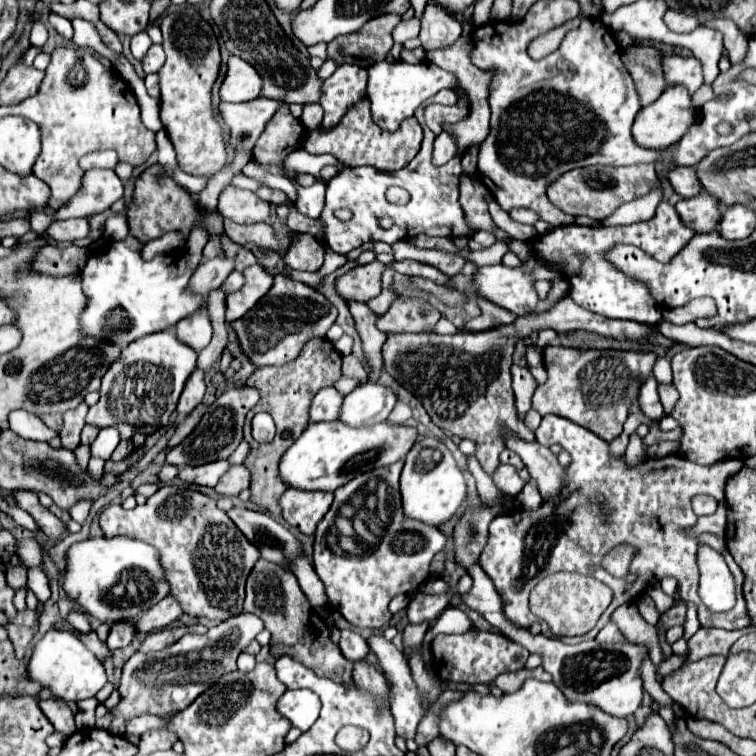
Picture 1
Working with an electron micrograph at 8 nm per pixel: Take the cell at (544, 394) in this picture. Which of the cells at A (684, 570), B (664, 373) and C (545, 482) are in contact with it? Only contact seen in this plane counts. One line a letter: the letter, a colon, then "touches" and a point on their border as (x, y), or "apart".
A: touches (579, 425)
B: touches (654, 365)
C: apart

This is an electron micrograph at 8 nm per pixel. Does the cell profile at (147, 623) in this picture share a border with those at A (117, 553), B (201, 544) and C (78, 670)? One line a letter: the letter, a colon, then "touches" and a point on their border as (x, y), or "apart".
A: touches (149, 608)
B: touches (177, 603)
C: apart

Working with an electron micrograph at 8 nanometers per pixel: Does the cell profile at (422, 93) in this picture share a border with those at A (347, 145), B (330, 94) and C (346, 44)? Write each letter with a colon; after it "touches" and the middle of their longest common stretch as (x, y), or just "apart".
A: touches (378, 125)
B: touches (367, 83)
C: touches (374, 63)

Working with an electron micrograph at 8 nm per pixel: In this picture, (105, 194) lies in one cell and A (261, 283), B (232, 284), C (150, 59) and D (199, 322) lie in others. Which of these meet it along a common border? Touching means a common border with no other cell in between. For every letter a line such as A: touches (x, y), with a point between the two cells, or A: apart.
A: apart
B: apart
C: apart
D: apart

